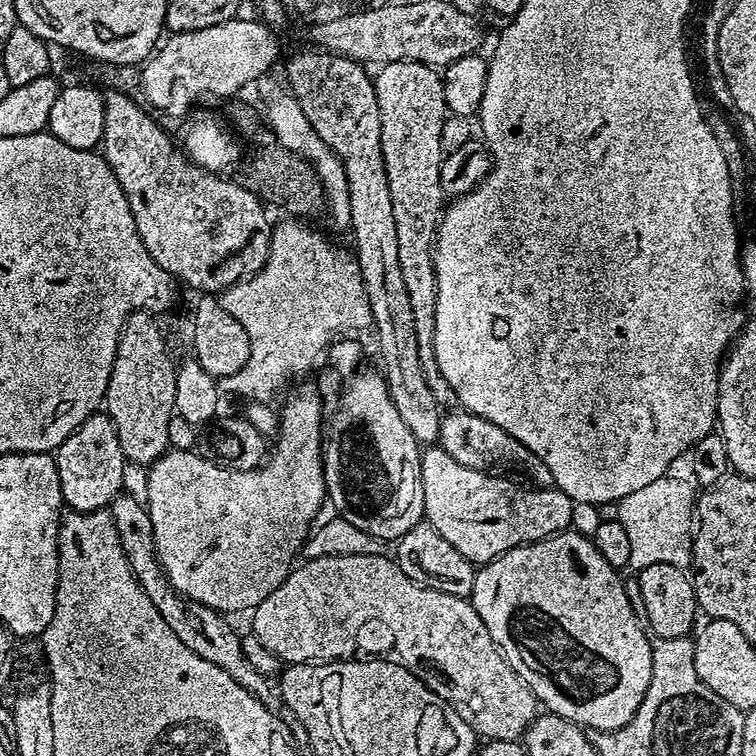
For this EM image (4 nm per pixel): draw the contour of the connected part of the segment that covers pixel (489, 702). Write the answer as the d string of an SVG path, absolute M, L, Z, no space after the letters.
M388 554L318 556L303 562L305 564L297 563L282 586L278 586L278 590L274 590L274 594L265 598L251 613L251 633L285 665L351 660L357 654L368 658L395 654L405 665L425 664L423 675L427 677L428 687L449 704L463 709L481 737L520 740L535 722L538 715L536 695L526 687L522 678L518 678L518 674L514 674L510 662L506 662L504 653L494 638L490 638L486 622L478 618L478 610L474 610L471 599L442 594L442 590L430 590L430 586L422 586L406 578L395 559Z

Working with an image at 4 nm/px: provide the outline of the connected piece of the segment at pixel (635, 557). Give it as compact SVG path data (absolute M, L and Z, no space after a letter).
M666 474L642 486L642 490L626 494L626 498L618 502L616 519L622 522L626 535L630 537L630 565L633 569L654 566L654 562L687 569L692 563L694 509L698 492L692 489L691 479L679 480L672 475Z

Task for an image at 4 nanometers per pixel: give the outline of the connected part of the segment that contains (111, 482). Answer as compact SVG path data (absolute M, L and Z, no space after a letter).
M97 410L86 417L66 438L66 442L59 444L55 450L56 465L58 466L58 478L62 486L62 498L65 505L74 512L93 512L99 508L108 508L114 497L121 495L124 484L124 467L126 461L122 442L118 440L118 430L114 428L114 422L103 411Z

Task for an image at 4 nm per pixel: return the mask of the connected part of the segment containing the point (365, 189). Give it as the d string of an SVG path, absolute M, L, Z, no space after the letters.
M316 46L305 47L289 58L286 84L298 106L302 106L302 114L306 114L306 122L310 122L314 134L318 134L318 138L330 146L346 170L350 229L356 235L354 253L373 312L376 340L380 343L379 367L388 383L388 393L394 406L398 406L398 414L402 414L402 422L410 426L410 434L414 434L422 446L432 446L440 439L439 430L446 412L434 399L418 358L418 338L415 337L410 294L407 293L398 264L397 227L383 164L382 127L373 77L368 76L369 69L356 60Z

